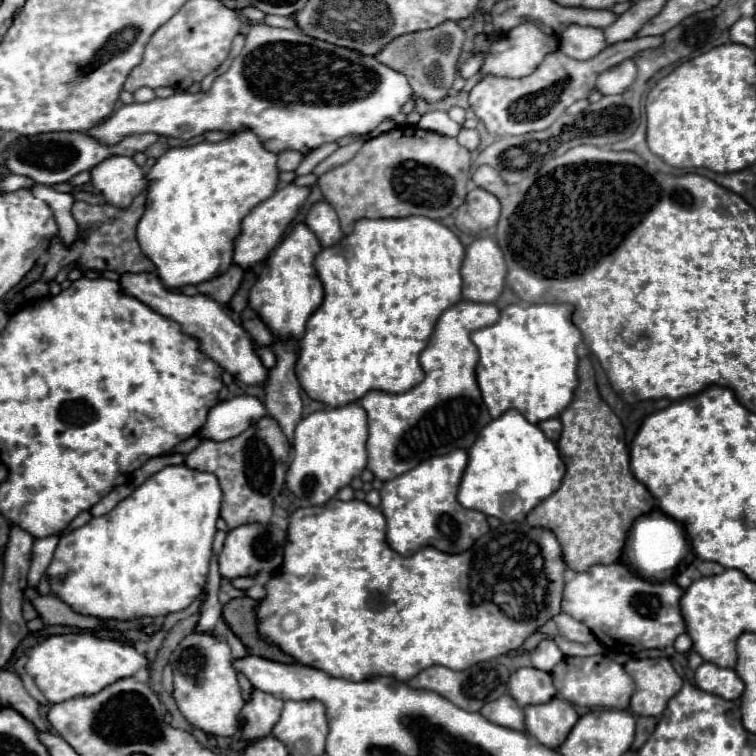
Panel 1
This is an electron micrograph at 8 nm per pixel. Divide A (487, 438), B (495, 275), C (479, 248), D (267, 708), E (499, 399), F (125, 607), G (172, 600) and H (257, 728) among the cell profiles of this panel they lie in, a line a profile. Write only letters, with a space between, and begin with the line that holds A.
A
B C
D H
E
F G

